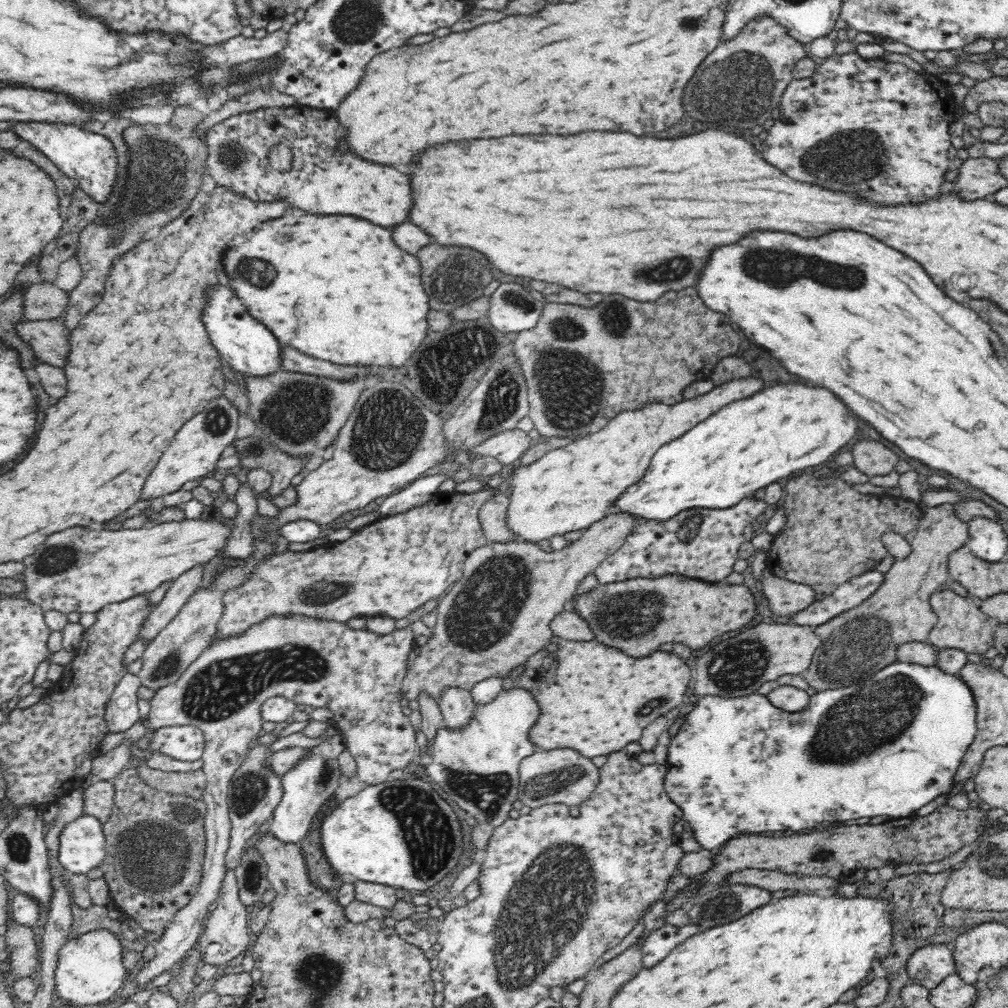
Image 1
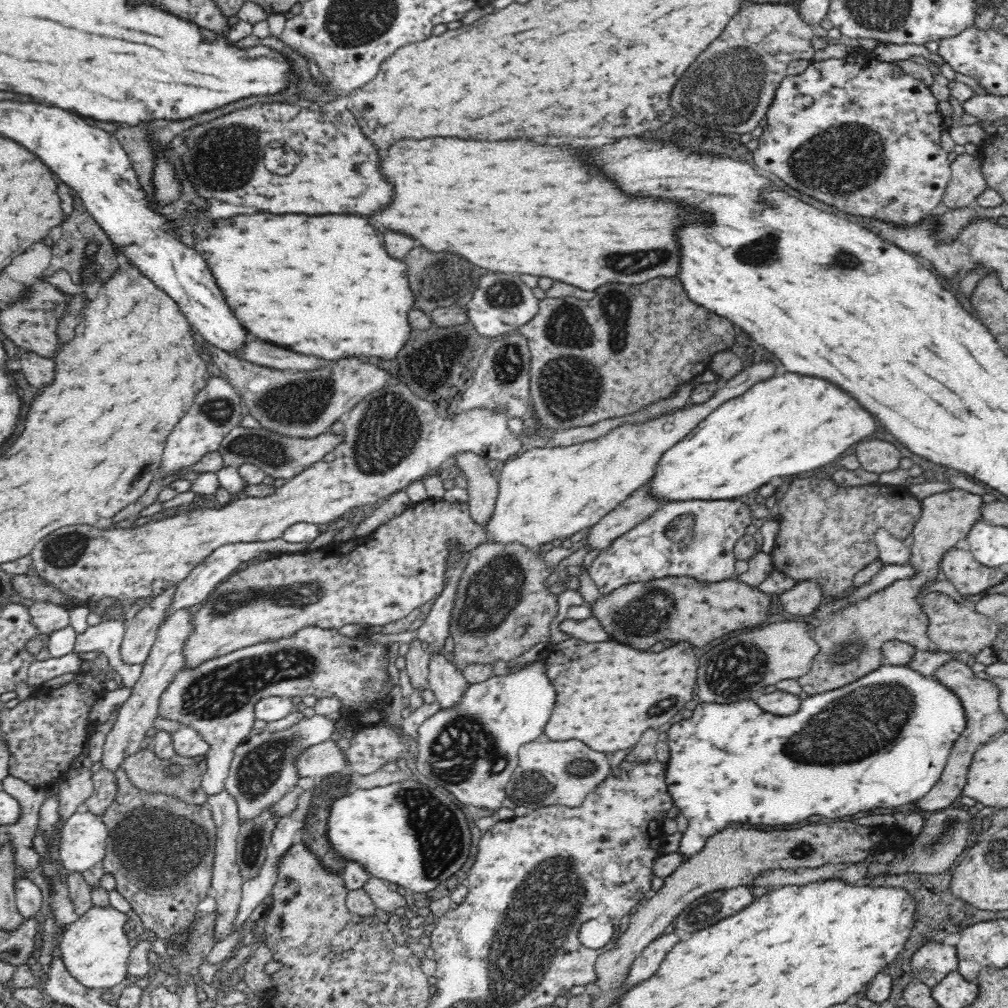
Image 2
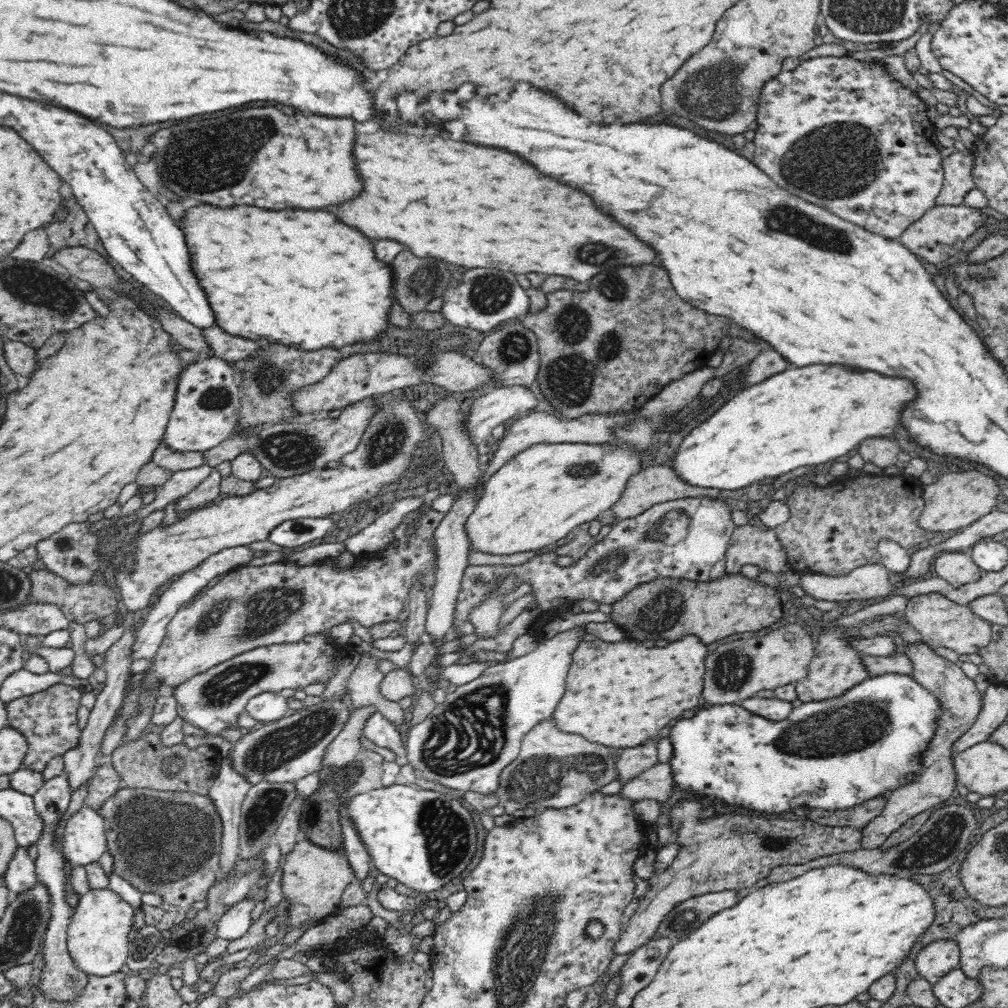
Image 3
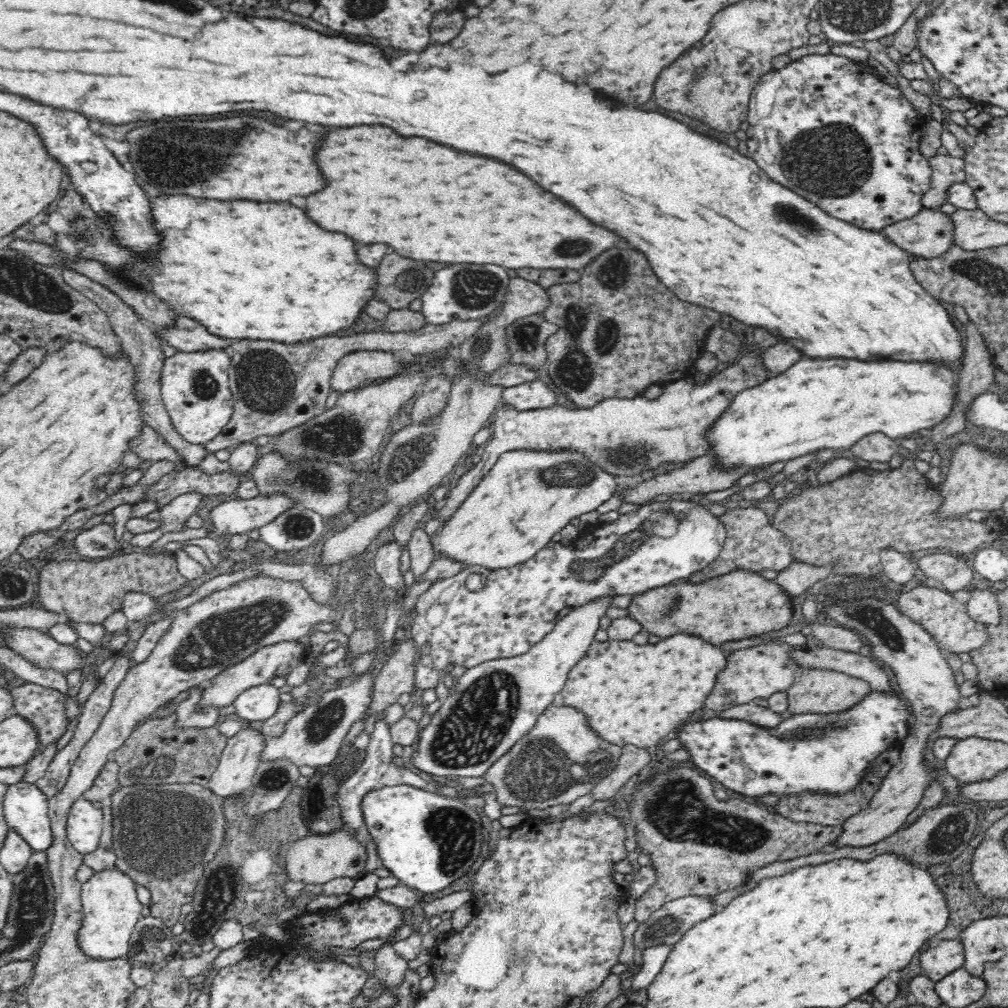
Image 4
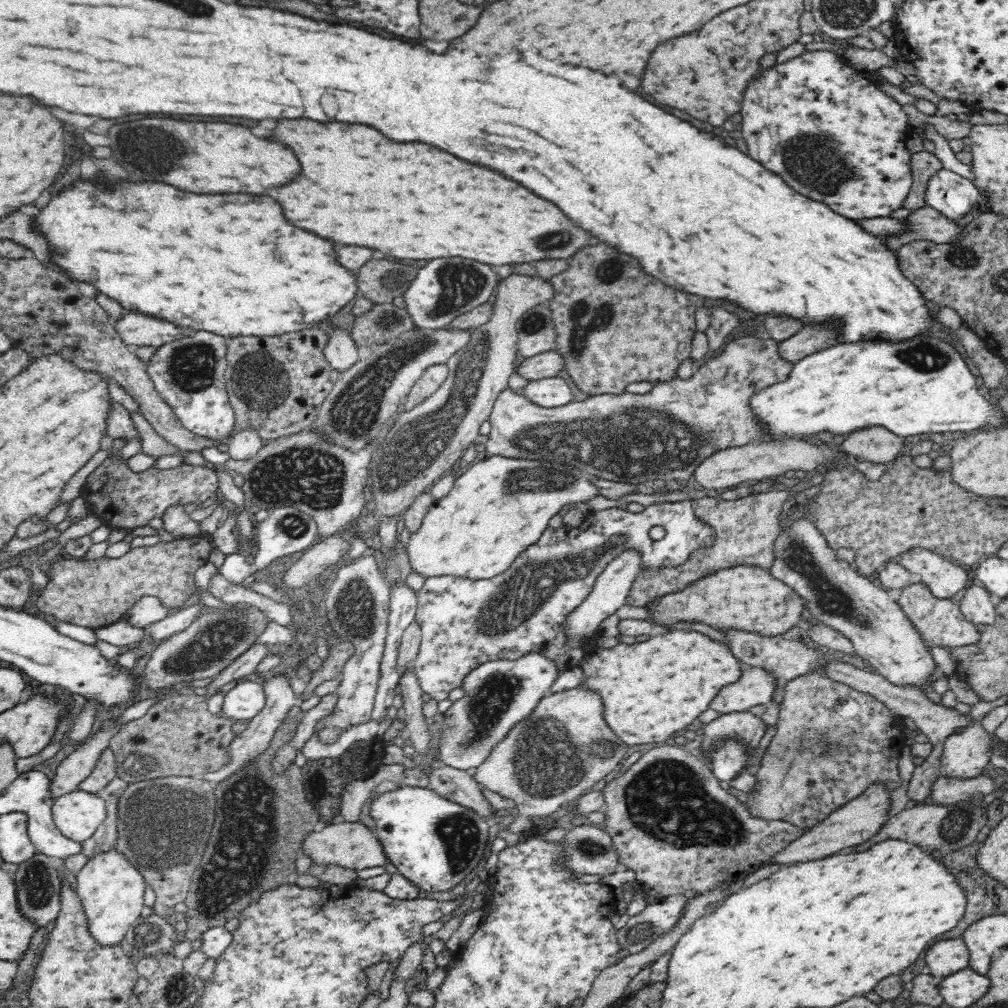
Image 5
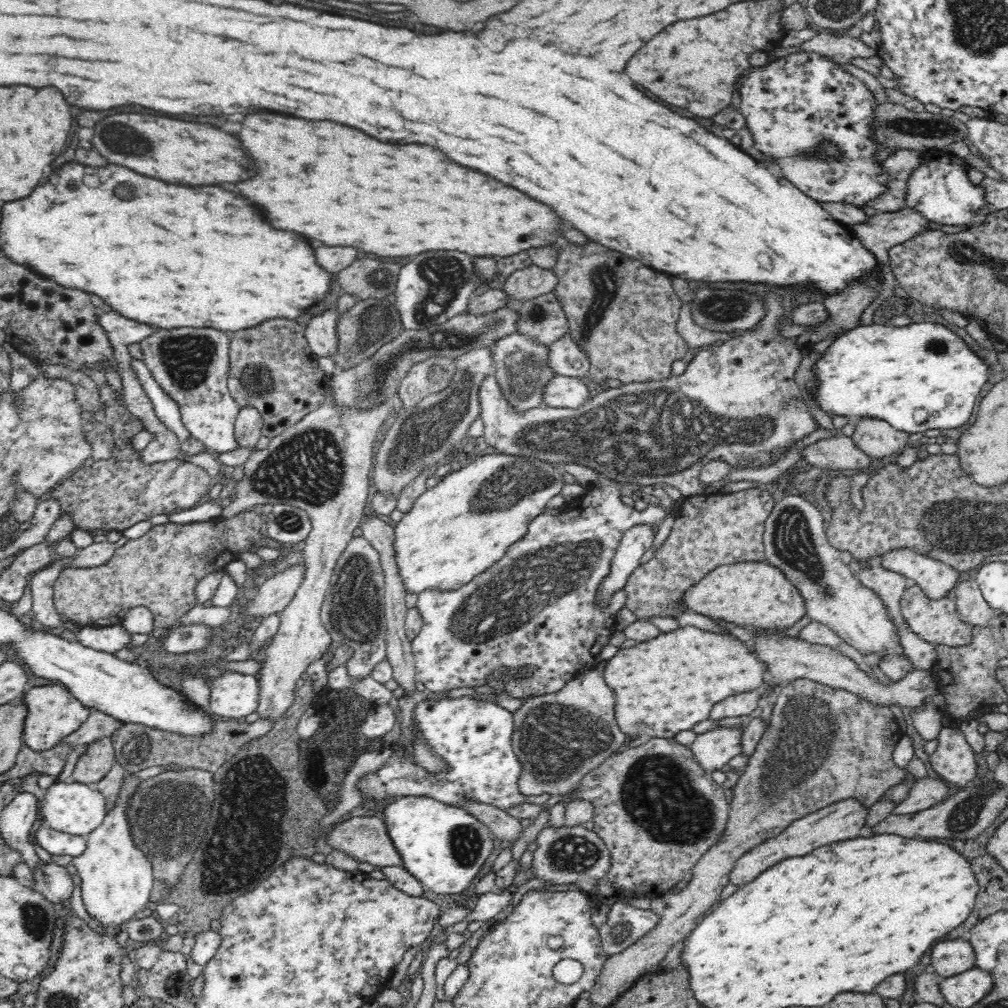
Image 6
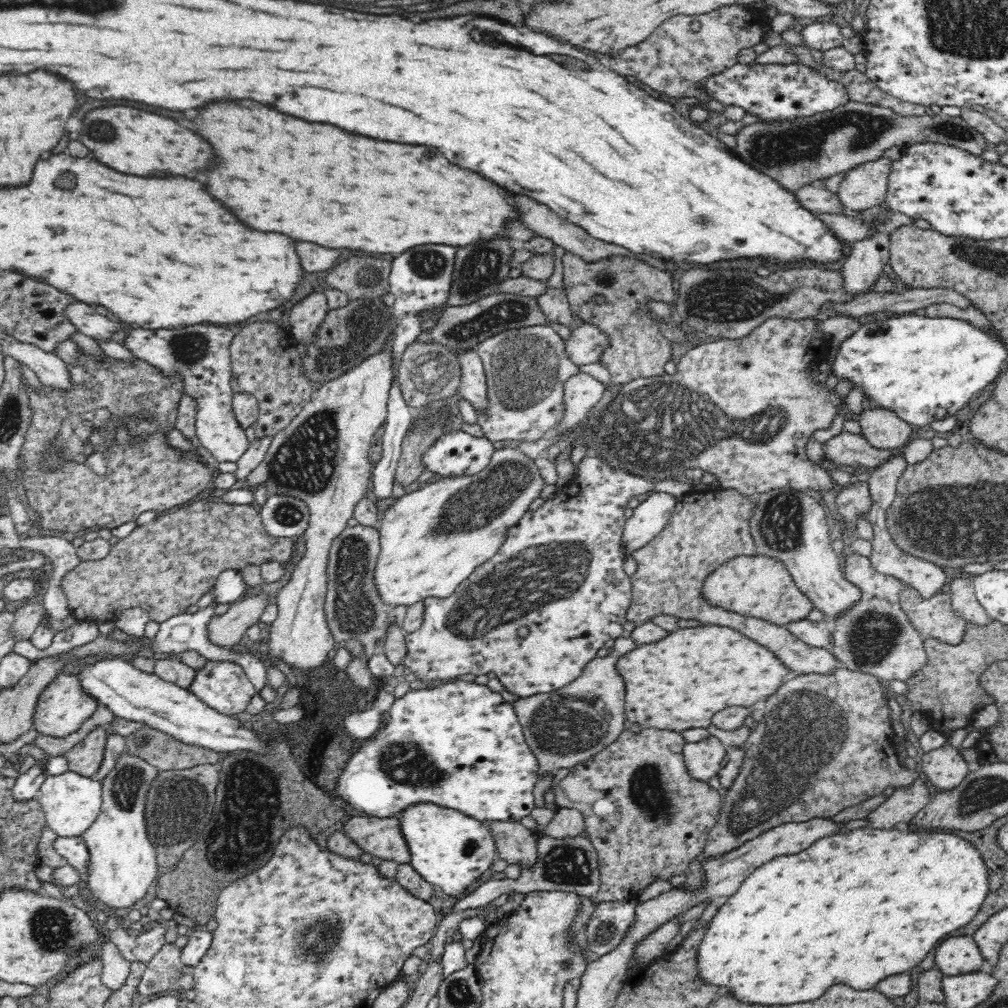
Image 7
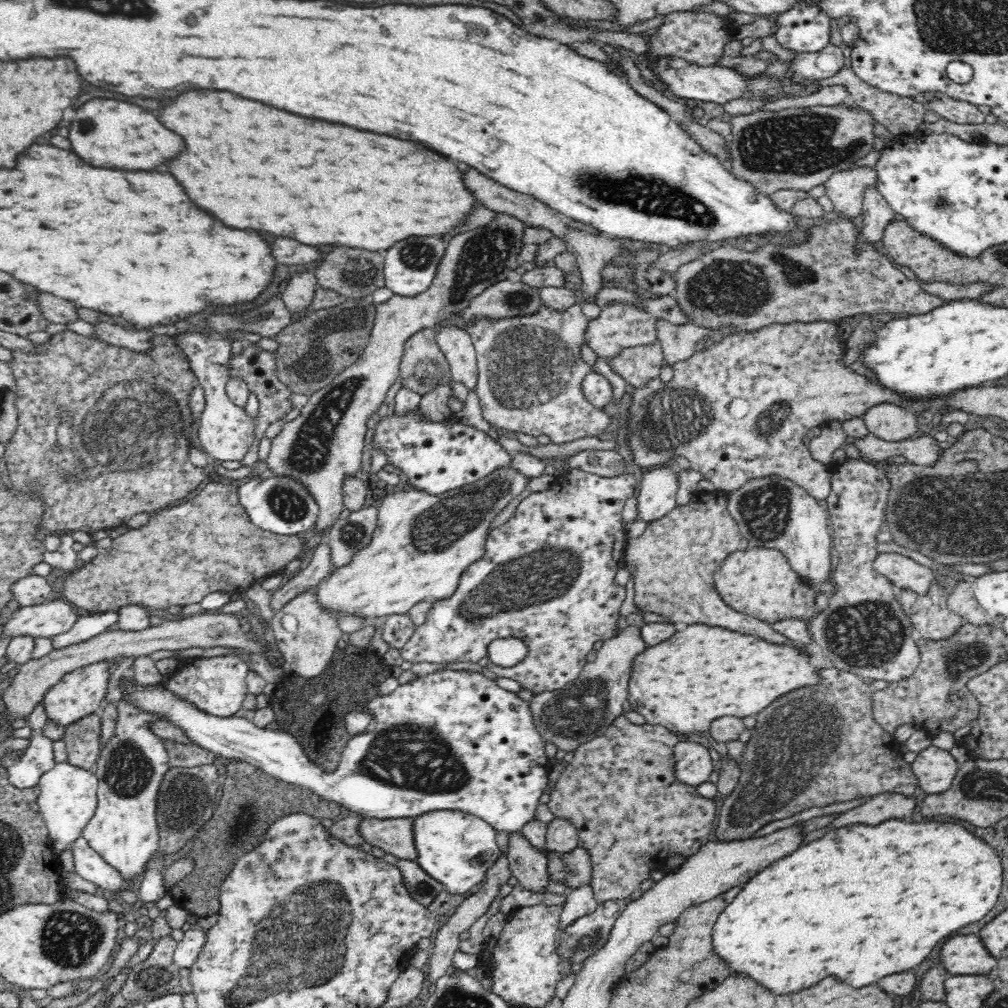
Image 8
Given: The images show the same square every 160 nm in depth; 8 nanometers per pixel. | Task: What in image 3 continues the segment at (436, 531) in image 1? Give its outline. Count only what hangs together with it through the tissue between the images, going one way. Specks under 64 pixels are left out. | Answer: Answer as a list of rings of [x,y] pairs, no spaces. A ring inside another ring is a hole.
[[[420,508],[420,510],[406,512],[402,516],[402,520],[395,522],[392,532],[394,538],[384,550],[354,555],[352,564],[347,568],[340,567],[335,561],[337,557],[334,557],[324,558],[324,560],[303,566],[289,560],[288,562],[280,560],[261,566],[248,564],[224,574],[209,588],[206,588],[204,593],[194,599],[191,604],[182,607],[172,618],[172,622],[168,624],[166,636],[162,639],[144,682],[134,688],[128,696],[123,697],[123,708],[118,720],[113,722],[105,732],[99,763],[108,760],[112,752],[119,747],[120,738],[125,732],[124,720],[132,712],[135,712],[136,698],[138,698],[140,690],[144,686],[152,684],[154,680],[161,680],[168,692],[174,686],[186,682],[188,678],[206,672],[208,668],[212,668],[220,662],[226,662],[246,650],[254,650],[254,648],[271,644],[300,642],[305,636],[312,633],[328,632],[334,626],[348,623],[351,619],[369,629],[380,623],[401,620],[406,613],[409,592],[416,585],[422,585],[422,591],[430,594],[430,590],[435,584],[437,553],[434,531],[442,522],[444,515],[433,508],[428,510]]]

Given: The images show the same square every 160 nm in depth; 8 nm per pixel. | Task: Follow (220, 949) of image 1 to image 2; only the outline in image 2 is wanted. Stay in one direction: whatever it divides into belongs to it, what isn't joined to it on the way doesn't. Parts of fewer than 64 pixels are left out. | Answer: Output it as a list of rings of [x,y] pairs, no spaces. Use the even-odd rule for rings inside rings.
[[[224,789],[221,793],[207,798],[206,805],[214,817],[217,837],[215,842],[215,859],[212,862],[211,894],[216,899],[216,918],[214,918],[214,944],[236,932],[235,916],[242,902],[244,880],[237,864],[237,837],[239,836],[238,807],[232,795]]]

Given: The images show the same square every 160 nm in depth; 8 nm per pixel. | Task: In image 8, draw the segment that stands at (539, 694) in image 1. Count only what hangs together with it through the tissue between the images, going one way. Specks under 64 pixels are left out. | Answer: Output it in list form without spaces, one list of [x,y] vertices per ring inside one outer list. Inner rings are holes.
[[[694,624],[634,656],[630,664],[627,701],[631,710],[642,714],[648,724],[662,724],[674,733],[708,732],[710,722],[720,716],[754,716],[782,694],[810,684],[818,684],[818,673],[810,666],[810,658],[806,654],[800,654],[790,646],[728,632],[720,626]]]

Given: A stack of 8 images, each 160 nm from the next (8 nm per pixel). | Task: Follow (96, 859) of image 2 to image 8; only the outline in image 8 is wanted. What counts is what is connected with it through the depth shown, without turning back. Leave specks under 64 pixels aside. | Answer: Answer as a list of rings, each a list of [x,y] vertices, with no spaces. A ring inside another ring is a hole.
[[[63,738],[53,741],[52,749],[54,750],[55,765],[54,768],[46,771],[40,777],[37,785],[39,797],[36,799],[43,822],[49,831],[51,845],[59,852],[64,851],[74,840],[82,837],[84,827],[88,826],[88,822],[94,816],[97,807],[99,783],[96,775],[67,762],[65,747]]]

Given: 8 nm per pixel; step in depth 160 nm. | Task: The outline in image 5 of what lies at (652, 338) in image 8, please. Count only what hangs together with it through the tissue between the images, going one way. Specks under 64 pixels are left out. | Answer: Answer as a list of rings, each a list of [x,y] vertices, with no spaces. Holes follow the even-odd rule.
[[[550,351],[522,360],[516,365],[515,372],[522,379],[532,382],[557,377],[561,370],[563,370],[561,355],[558,352]]]

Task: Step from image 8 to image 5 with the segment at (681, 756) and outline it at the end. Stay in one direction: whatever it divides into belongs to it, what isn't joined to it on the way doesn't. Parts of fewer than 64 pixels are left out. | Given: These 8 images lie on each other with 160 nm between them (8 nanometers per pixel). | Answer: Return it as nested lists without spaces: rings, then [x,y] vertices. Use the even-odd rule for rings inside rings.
[[[747,710],[724,714],[704,726],[701,749],[710,750],[712,746],[728,738],[743,740],[749,746],[758,746],[767,728],[761,716],[754,715]]]

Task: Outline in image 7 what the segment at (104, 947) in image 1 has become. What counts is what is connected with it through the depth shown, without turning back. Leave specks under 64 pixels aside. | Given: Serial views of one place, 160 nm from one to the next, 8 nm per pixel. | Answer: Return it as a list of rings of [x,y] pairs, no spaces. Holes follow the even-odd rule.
[[[125,750],[114,770],[101,782],[101,813],[89,830],[81,835],[90,854],[85,887],[96,901],[110,909],[128,910],[135,907],[146,897],[157,878],[156,852],[148,839],[144,820],[146,794],[157,774],[154,766]]]

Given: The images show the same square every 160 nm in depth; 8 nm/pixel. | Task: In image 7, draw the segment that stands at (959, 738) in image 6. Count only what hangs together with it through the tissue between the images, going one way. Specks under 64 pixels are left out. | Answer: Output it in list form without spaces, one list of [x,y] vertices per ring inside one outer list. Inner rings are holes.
[[[946,735],[944,745],[922,756],[921,769],[932,782],[931,786],[945,791],[956,788],[972,767],[962,756],[960,748],[949,743],[950,739],[951,735]]]

